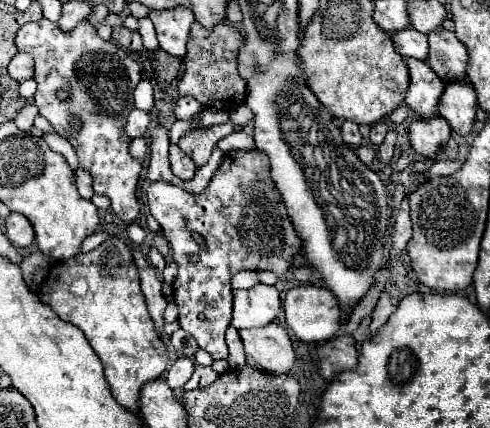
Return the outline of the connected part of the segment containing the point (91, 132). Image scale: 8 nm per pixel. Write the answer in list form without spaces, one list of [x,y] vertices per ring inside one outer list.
[[[46,18],[38,22],[28,22],[18,30],[16,46],[20,52],[32,54],[36,60],[34,80],[38,82],[38,90],[34,94],[34,100],[40,116],[44,116],[52,124],[52,128],[76,148],[80,168],[88,170],[94,178],[94,192],[110,198],[112,210],[120,220],[134,222],[140,212],[140,204],[136,200],[136,184],[142,174],[144,160],[138,160],[128,152],[132,140],[130,136],[126,136],[124,126],[130,110],[134,110],[134,88],[142,80],[140,64],[122,46],[102,40],[86,20],[68,34],[64,34],[56,22],[50,22]]]

